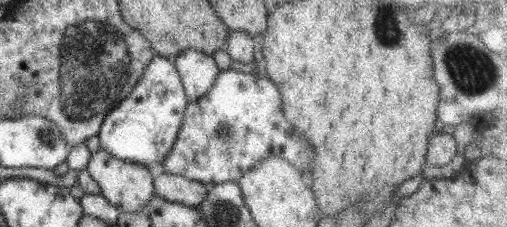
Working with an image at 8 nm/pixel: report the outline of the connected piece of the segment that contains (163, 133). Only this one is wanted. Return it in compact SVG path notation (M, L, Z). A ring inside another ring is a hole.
M153 57L129 96L103 119L96 134L100 148L119 160L141 164L156 171L173 146L187 103L175 65L165 57Z

